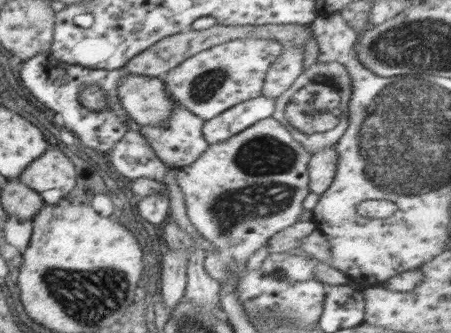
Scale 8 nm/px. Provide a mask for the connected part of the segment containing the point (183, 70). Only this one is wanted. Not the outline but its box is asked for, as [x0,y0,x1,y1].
[163,39,284,121]

